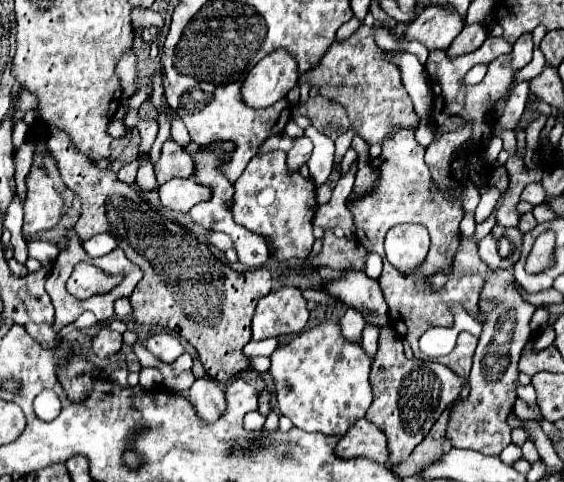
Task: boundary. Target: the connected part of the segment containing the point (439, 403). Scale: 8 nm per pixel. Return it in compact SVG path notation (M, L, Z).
M386 325L380 329L378 351L370 371L370 383L374 387L374 401L370 405L370 411L366 413L366 419L380 427L380 431L386 435L390 465L394 465L404 461L414 451L414 447L436 423L438 415L460 397L460 391L464 385L468 385L468 379L460 379L454 371L440 363L406 359L400 337L390 325Z

